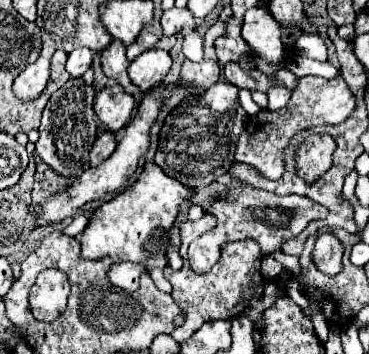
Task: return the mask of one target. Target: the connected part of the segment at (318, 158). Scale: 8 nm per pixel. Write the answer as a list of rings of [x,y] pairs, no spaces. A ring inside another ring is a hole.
[[[311,134],[299,146],[296,154],[296,173],[307,183],[313,183],[329,170],[336,148],[329,134]]]

